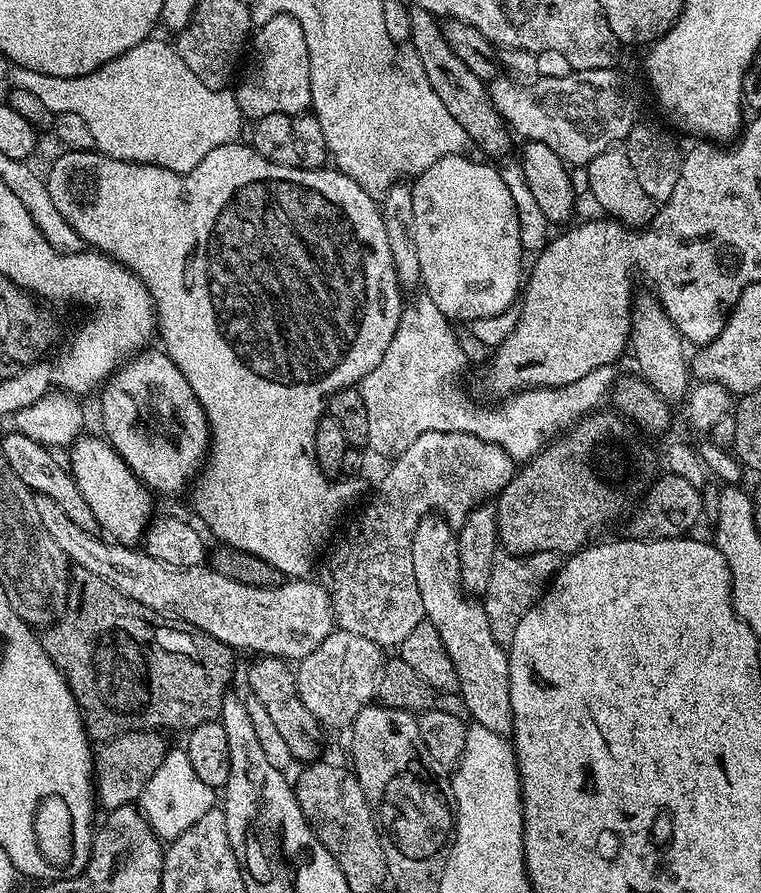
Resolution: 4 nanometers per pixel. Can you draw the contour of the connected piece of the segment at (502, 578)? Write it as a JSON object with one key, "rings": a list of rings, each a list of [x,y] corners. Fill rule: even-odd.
{"rings":[[[531,552],[529,556],[496,556],[493,569],[490,570],[490,580],[482,593],[482,603],[486,610],[486,618],[490,622],[490,630],[498,643],[507,646],[514,642],[518,622],[526,618],[526,614],[544,595],[544,589],[551,584],[561,563],[561,557],[555,552]]]}

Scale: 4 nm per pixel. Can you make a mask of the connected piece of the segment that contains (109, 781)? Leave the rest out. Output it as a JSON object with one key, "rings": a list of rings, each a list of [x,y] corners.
{"rings":[[[159,731],[127,732],[107,741],[98,752],[98,783],[94,792],[98,804],[104,810],[135,805],[144,792],[146,782],[154,778],[158,766],[162,766],[164,756],[170,751],[170,744],[163,740]]]}

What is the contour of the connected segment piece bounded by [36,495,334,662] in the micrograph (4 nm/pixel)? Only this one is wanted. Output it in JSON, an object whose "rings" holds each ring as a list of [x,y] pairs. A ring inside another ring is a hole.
{"rings":[[[37,495],[36,505],[42,527],[77,569],[102,578],[126,598],[134,598],[134,602],[142,602],[142,606],[158,614],[210,634],[227,648],[298,662],[318,650],[334,630],[328,589],[323,583],[315,584],[312,578],[292,578],[273,588],[259,588],[222,578],[211,566],[171,568],[139,547],[111,544],[74,526],[50,497]]]}

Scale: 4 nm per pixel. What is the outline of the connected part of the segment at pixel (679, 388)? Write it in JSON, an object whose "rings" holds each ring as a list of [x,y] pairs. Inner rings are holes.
{"rings":[[[637,295],[632,306],[632,331],[630,333],[630,352],[636,355],[639,375],[648,381],[653,390],[669,402],[679,401],[689,389],[689,361],[684,360],[686,341],[679,330],[670,322],[664,308],[655,295]]]}

